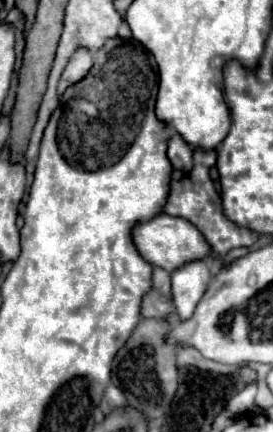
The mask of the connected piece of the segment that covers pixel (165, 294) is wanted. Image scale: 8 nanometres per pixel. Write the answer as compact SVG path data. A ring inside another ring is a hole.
M155 267L153 271L155 271L153 287L143 297L141 315L143 317L167 317L175 309L173 299L171 299L171 275L161 267Z

